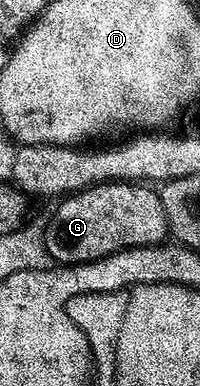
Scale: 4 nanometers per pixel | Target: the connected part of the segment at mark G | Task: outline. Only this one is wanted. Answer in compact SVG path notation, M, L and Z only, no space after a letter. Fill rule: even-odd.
M106 181L69 193L65 201L52 214L48 227L42 231L44 247L53 263L73 266L79 262L93 262L119 250L135 246L159 246L169 237L166 208L162 208L159 193L151 185L135 181Z

